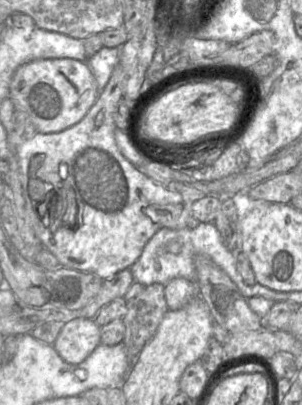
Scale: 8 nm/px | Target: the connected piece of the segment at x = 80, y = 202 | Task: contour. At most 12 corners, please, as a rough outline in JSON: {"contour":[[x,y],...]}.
{"contour":[[117,64],[80,122],[17,148],[25,218],[103,280],[188,198],[120,153]]}

